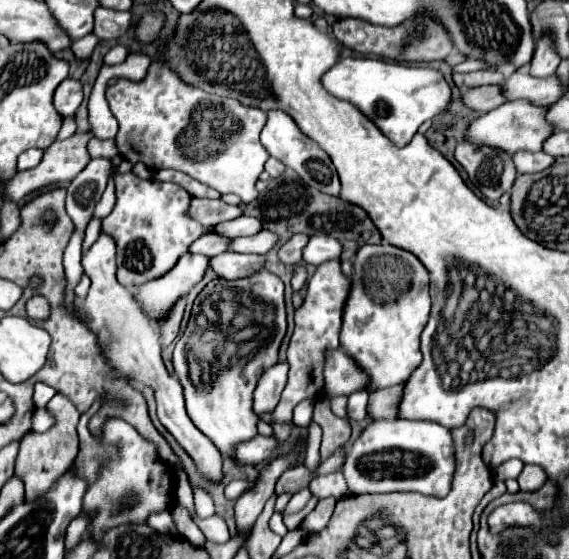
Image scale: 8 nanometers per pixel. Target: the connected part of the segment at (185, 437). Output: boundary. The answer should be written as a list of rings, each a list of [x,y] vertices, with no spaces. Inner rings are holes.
[[[101,234],[99,240],[91,246],[91,250],[83,256],[85,274],[91,278],[91,288],[85,300],[77,300],[75,312],[87,322],[91,332],[95,332],[99,340],[99,348],[115,368],[121,378],[127,378],[131,384],[147,384],[155,390],[157,398],[157,416],[167,432],[179,442],[179,446],[191,456],[199,474],[213,484],[223,480],[223,454],[215,448],[215,444],[205,438],[189,420],[185,412],[183,388],[177,378],[169,376],[163,360],[161,360],[161,330],[151,326],[151,322],[139,312],[137,302],[131,292],[123,288],[115,278],[115,242]]]

